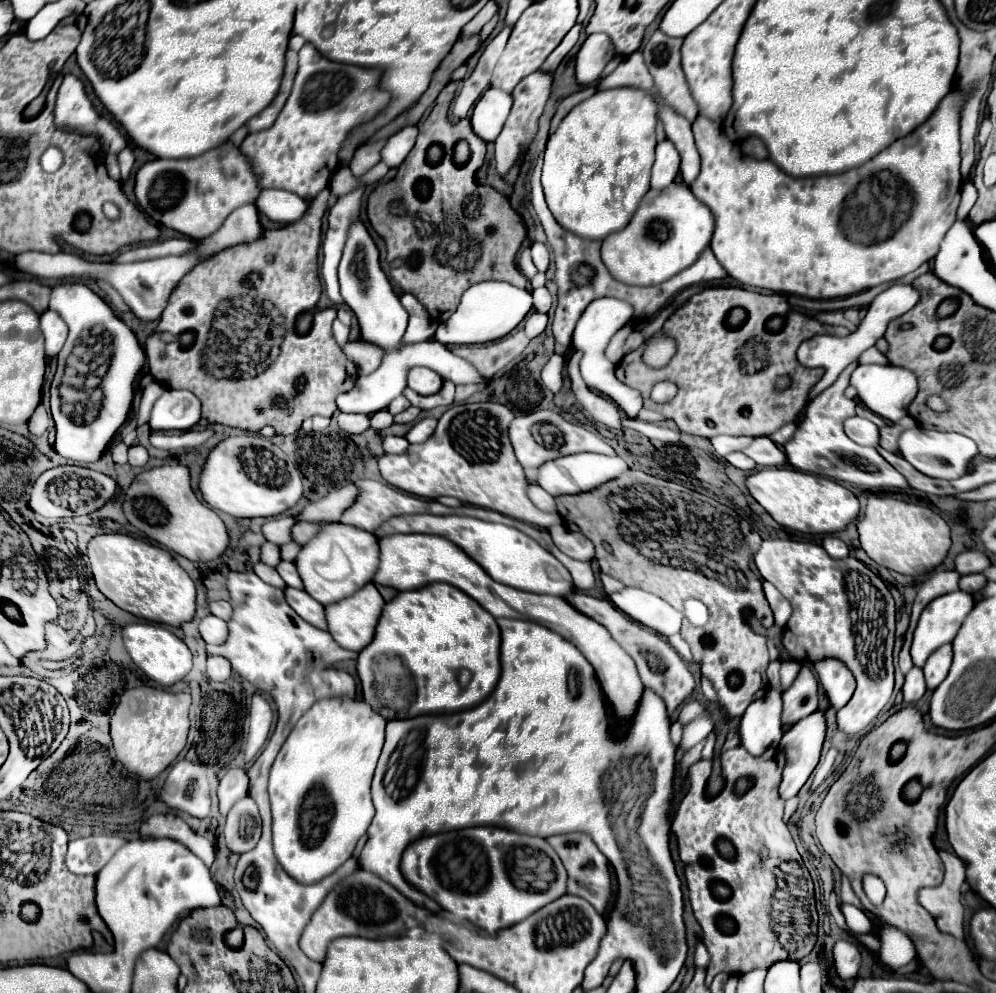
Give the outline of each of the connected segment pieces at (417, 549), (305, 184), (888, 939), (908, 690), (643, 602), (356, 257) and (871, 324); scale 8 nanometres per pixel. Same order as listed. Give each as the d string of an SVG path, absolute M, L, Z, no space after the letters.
M393 534L393 536L379 538L379 568L373 576L373 584L381 584L381 586L395 588L397 592L405 592L405 590L419 590L431 582L447 582L463 590L495 618L521 618L521 620L537 622L541 626L547 626L549 630L559 632L563 638L575 642L577 648L583 652L583 656L593 664L601 688L613 708L615 720L619 724L627 724L637 714L645 686L639 678L635 662L631 660L631 656L627 656L627 652L623 652L623 648L619 648L619 644L615 644L615 640L611 640L611 634L601 624L595 624L595 620L587 616L579 616L571 608L571 604L567 604L565 598L531 594L495 582L487 572L483 572L481 566L477 566L477 562L465 556L465 552L461 552L459 546L451 544L441 536Z
M313 44L299 50L299 72L293 92L269 130L249 134L239 150L251 162L261 188L289 190L301 198L315 198L325 190L339 168L339 150L351 130L381 114L391 94L379 88L379 68L337 64L321 56Z
M883 926L879 930L879 936L883 942L879 956L887 966L901 968L917 958L917 950L915 946L911 946L911 938L907 938L907 934L899 932L897 928Z
M913 668L907 676L905 676L905 684L903 684L903 698L905 702L917 702L923 694L925 694L925 678L923 678L923 670L921 668Z
M623 588L611 596L637 596L637 620L655 632L679 632L683 614L655 594L639 588Z
M357 220L351 226L347 246L342 254L339 264L339 284L341 284L341 296L345 304L355 312L361 338L365 342L371 342L375 346L383 348L383 360L381 366L369 374L369 376L358 377L351 392L337 396L337 406L341 412L361 412L361 414L375 414L389 406L393 398L397 398L407 388L407 374L415 366L427 366L439 372L443 378L451 380L453 384L487 384L489 380L467 360L455 356L447 346L439 344L437 340L425 340L417 344L405 344L403 334L407 328L407 312L401 306L397 294L393 292L389 280L379 266L379 252L375 242L371 240L367 228L361 220Z
M891 284L887 290L883 290L879 296L875 296L875 300L871 302L871 306L867 308L867 316L859 322L857 330L853 334L849 334L847 338L823 338L823 336L813 336L809 340L805 340L799 350L797 350L797 360L807 366L807 368L823 368L825 374L821 376L821 380L809 390L809 400L817 398L825 388L829 388L839 374L855 360L859 360L859 356L877 344L877 340L885 334L887 324L899 316L903 316L905 312L909 312L913 306L917 306L921 300L921 292L915 290L909 284Z

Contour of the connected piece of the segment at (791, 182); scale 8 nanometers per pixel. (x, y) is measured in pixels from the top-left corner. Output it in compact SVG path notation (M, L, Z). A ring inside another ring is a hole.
M955 90L949 92L925 124L921 124L915 132L911 132L903 140L897 140L895 144L879 152L875 158L863 164L863 168L855 168L845 174L815 176L815 178L793 178L781 172L775 164L771 164L771 160L755 160L741 154L741 150L733 146L733 142L723 134L721 124L707 120L705 116L697 116L697 120L693 122L693 136L695 136L695 146L701 154L701 172L691 182L689 188L693 196L699 202L703 202L715 218L715 228L709 248L713 250L719 264L727 270L731 278L735 278L741 284L765 288L781 294L797 294L813 300L823 300L823 298L845 298L879 284L889 284L913 272L923 262L931 260L939 250L939 244L947 234L947 228L951 228L951 224L955 222L955 212L961 200L963 176L959 170L961 164L959 114L951 110L951 98L957 102L957 96L959 92ZM875 168L889 170L891 174L901 178L913 194L913 206L909 218L901 224L899 230L895 230L891 238L883 240L883 244L865 246L845 238L845 234L839 228L839 216L849 190L861 182L865 172L875 172Z

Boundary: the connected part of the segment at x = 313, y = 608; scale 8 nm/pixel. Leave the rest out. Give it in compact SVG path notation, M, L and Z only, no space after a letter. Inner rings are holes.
M285 588L285 598L289 606L311 626L327 630L327 620L325 620L325 608L313 600L305 590L295 590L295 588Z

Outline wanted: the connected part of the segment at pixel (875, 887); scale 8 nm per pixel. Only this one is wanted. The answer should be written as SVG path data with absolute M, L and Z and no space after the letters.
M865 874L863 876L863 890L865 894L869 896L869 900L873 904L881 904L883 898L885 898L885 884L879 876L873 876L873 874Z

